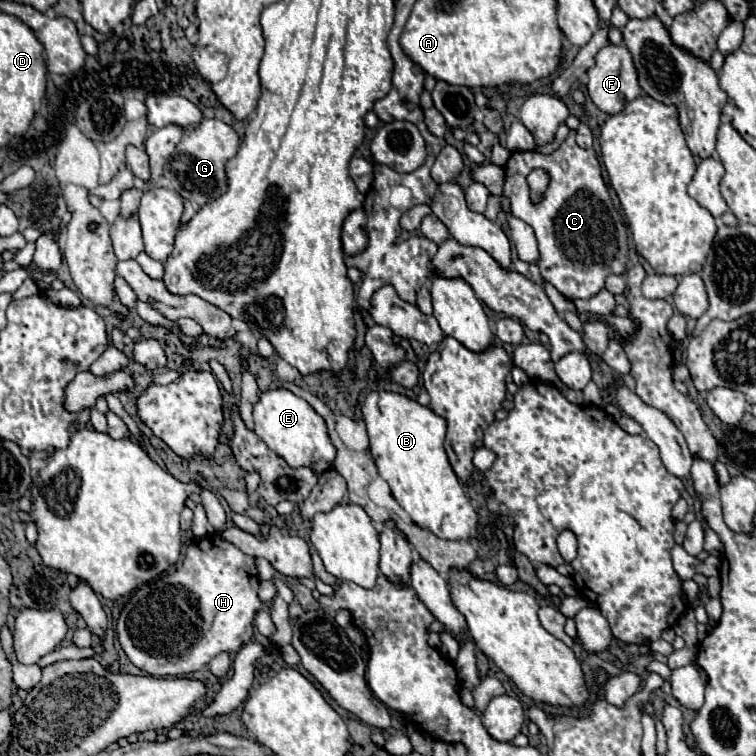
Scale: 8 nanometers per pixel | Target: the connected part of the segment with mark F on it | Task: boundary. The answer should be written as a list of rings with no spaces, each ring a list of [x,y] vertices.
[[[607,44],[595,54],[595,66],[587,70],[587,92],[595,106],[605,114],[617,114],[625,106],[625,102],[635,100],[641,94],[637,88],[637,72],[633,68],[633,60],[625,44]]]

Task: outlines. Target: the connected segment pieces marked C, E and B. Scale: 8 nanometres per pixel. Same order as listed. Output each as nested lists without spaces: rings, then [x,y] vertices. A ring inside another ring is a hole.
[[[575,130],[551,154],[513,152],[505,166],[503,196],[509,200],[511,214],[525,220],[537,236],[541,276],[569,300],[597,294],[609,274],[623,274],[627,264],[627,230],[615,210],[609,190],[603,182],[595,150],[585,150],[575,142]],[[533,168],[545,168],[551,174],[549,190],[539,206],[529,202],[527,174]]]
[[[285,388],[263,392],[259,402],[253,408],[253,418],[255,418],[255,434],[273,452],[277,452],[277,456],[281,456],[291,468],[307,466],[317,476],[321,476],[333,466],[337,450],[329,440],[325,420],[317,412],[313,412],[313,408],[309,408],[309,404],[299,396],[295,396],[293,392]]]
[[[369,392],[361,412],[379,476],[389,484],[393,498],[411,520],[447,540],[477,536],[477,512],[465,496],[443,448],[447,420],[417,400],[395,392]]]

